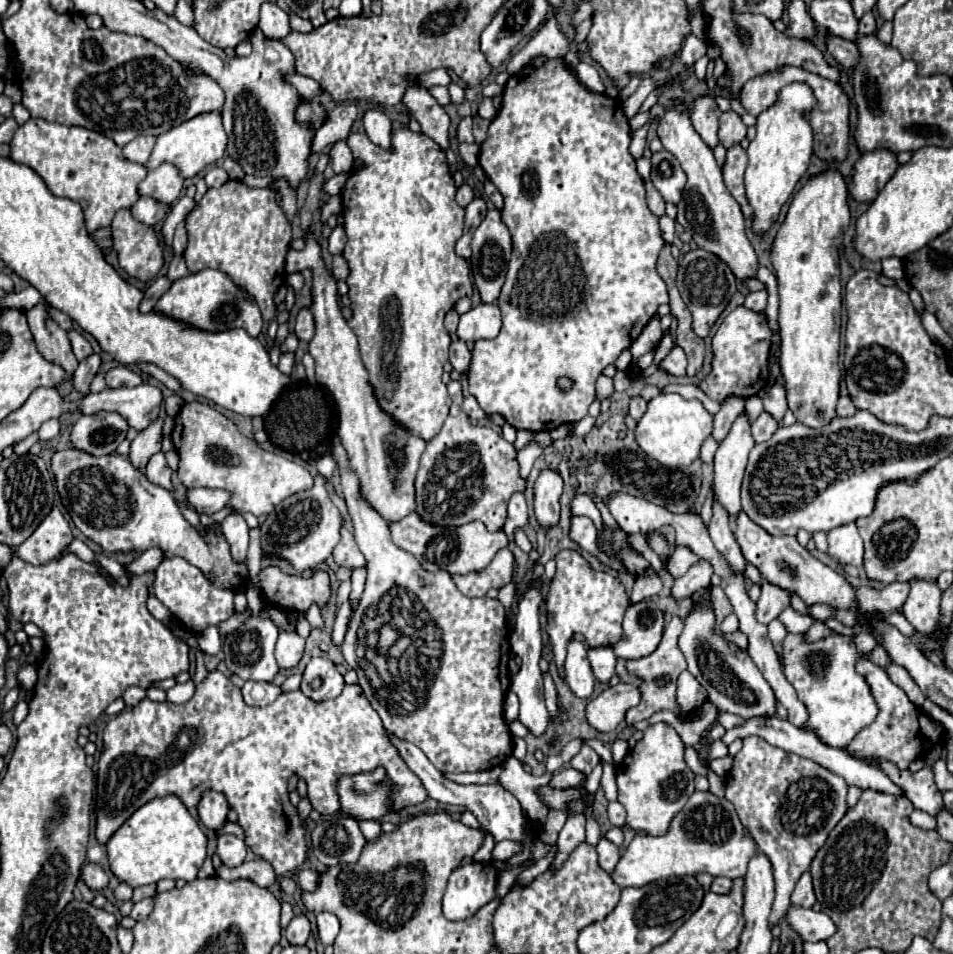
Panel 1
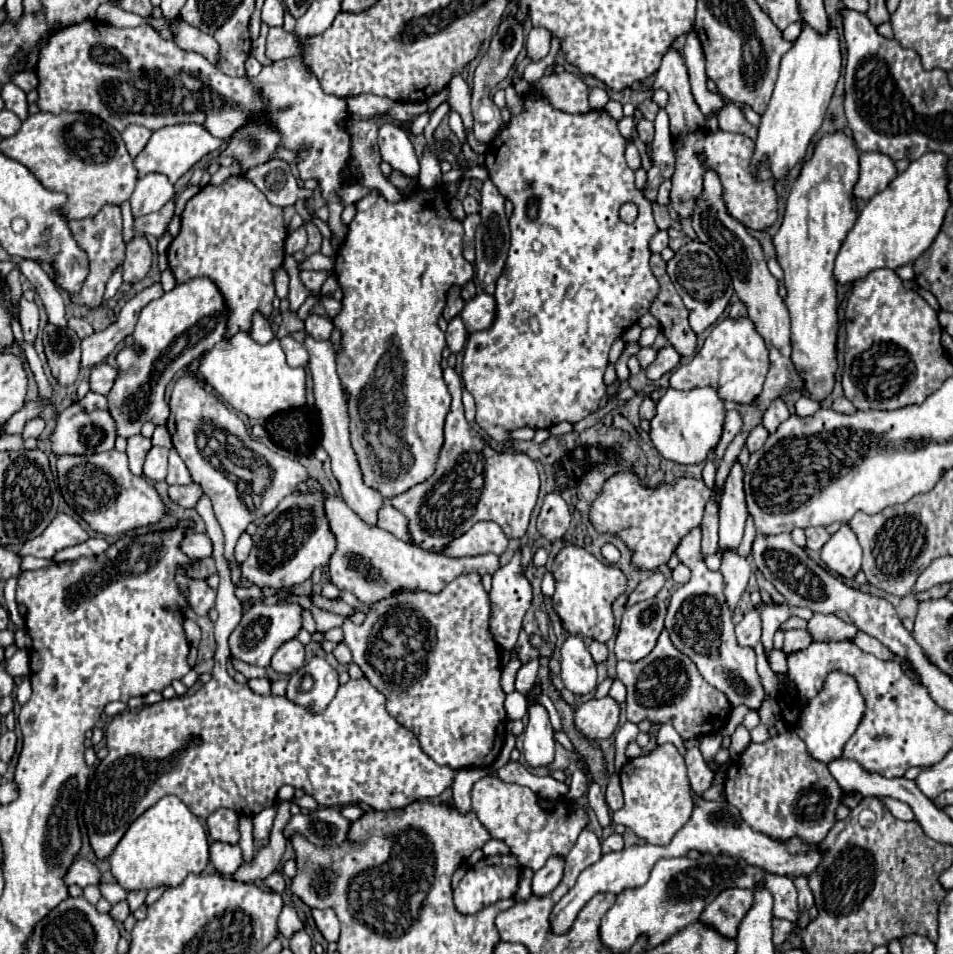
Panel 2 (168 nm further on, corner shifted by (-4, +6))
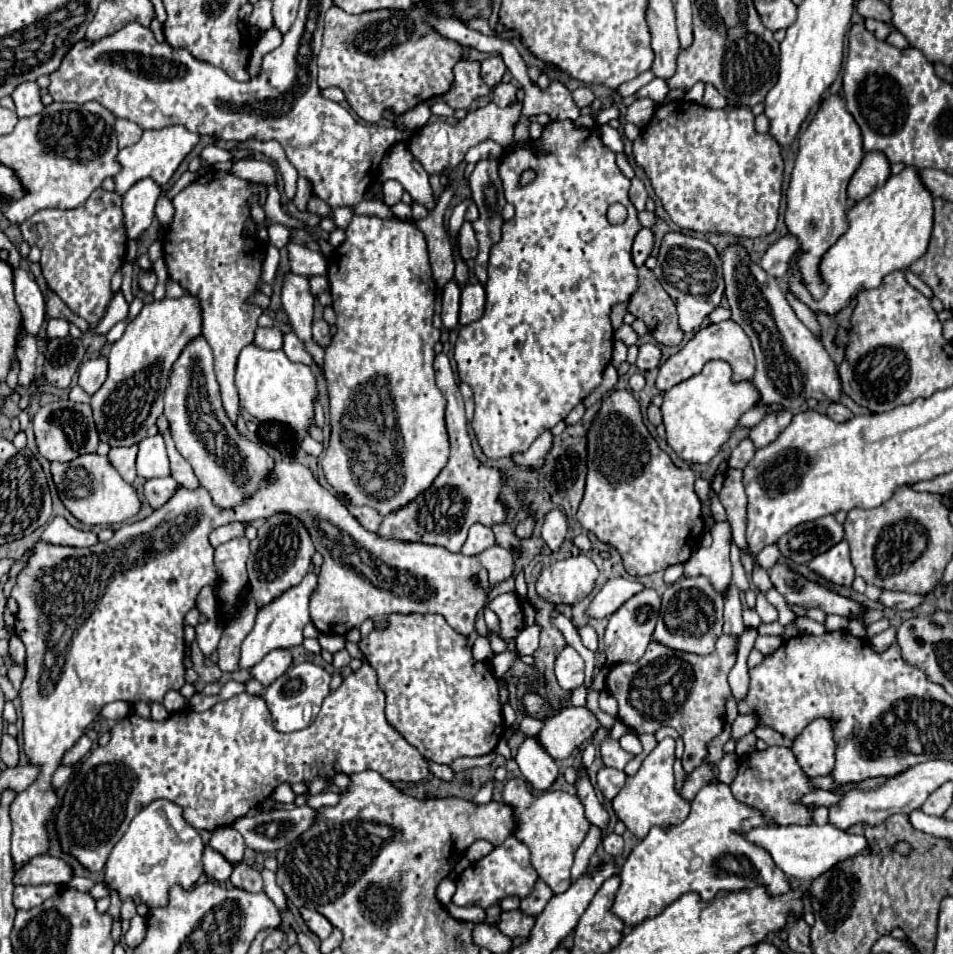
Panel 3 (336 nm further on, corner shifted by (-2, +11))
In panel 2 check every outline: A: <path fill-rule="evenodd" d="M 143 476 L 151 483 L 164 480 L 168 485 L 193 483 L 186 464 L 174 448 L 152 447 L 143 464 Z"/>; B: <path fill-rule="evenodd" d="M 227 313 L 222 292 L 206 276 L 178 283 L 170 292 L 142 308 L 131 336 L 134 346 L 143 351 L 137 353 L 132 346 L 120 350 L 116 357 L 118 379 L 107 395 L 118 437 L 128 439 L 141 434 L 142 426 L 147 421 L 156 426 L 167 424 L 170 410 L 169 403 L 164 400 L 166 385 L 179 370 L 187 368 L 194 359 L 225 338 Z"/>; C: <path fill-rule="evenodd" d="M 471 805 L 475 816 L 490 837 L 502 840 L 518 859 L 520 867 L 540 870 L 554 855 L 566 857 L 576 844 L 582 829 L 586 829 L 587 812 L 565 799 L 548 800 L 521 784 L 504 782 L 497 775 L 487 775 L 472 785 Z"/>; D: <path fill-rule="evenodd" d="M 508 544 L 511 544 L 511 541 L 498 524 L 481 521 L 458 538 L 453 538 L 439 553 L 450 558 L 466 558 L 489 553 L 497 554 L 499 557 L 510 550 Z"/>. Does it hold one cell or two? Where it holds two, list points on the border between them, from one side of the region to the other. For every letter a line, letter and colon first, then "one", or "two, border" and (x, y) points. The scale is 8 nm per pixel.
A: two, border (169, 449), (168, 464), (165, 479)
B: one
C: one
D: one

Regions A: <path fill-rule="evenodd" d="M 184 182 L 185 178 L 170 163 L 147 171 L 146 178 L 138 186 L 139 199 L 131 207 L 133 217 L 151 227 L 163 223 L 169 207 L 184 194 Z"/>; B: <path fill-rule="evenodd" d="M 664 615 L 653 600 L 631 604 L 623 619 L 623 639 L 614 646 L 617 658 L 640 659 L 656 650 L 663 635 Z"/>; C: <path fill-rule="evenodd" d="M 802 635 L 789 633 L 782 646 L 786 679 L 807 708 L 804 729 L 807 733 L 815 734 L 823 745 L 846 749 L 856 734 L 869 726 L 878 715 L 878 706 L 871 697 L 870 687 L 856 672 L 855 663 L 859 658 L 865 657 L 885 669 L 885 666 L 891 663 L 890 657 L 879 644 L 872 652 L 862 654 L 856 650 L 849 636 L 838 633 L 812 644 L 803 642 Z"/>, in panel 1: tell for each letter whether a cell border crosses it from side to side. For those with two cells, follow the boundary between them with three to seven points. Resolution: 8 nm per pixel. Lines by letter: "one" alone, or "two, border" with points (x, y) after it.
A: two, border (139, 197), (150, 197), (168, 207)
B: one
C: one

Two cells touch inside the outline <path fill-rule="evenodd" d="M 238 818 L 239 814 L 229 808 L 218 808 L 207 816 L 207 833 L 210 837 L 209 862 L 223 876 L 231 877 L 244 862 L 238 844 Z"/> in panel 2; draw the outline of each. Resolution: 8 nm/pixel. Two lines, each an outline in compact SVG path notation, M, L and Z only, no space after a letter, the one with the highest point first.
M218 808L207 816L207 833L210 841L237 844L240 838L238 832L239 814L229 808Z
M210 841L209 855L217 872L223 876L232 876L236 869L244 862L242 850L239 844Z

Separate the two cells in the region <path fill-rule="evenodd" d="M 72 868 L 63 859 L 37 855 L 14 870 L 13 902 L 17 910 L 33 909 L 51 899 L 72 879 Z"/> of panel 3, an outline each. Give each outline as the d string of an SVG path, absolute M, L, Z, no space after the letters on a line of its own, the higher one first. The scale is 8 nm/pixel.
M45 854L37 855L23 867L15 868L13 883L14 886L25 884L65 886L72 878L72 868L63 859Z
M54 884L15 886L13 902L17 910L33 909L37 905L44 903L46 899L51 899L60 889L61 886Z

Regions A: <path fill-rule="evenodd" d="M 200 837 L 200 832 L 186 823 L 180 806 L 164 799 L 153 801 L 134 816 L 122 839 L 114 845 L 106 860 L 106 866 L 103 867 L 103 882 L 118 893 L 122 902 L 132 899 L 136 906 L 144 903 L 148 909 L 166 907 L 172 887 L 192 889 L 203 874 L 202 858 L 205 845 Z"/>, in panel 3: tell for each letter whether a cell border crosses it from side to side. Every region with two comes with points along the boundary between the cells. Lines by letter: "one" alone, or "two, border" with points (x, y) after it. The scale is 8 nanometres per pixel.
A: one

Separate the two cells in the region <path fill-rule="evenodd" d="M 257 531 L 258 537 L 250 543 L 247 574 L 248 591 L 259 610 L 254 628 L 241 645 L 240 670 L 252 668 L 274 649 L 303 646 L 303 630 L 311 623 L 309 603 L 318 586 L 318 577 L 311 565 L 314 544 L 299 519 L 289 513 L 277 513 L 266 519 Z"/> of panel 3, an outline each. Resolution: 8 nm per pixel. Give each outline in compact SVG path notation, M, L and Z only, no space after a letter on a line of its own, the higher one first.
M289 513L272 515L257 530L257 536L250 543L251 553L247 561L249 592L258 609L281 597L285 591L298 585L312 569L315 554L312 538L299 519Z
M311 569L298 585L288 589L281 597L273 599L269 605L258 610L254 628L241 645L240 670L252 668L274 649L289 650L291 647L303 646L305 641L303 630L308 623L311 623L309 603L317 586L317 574Z

